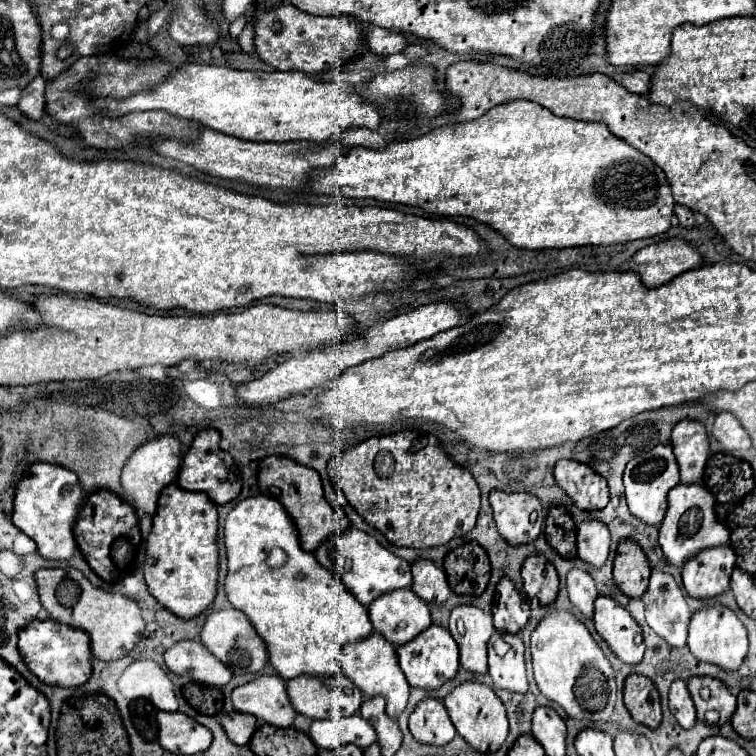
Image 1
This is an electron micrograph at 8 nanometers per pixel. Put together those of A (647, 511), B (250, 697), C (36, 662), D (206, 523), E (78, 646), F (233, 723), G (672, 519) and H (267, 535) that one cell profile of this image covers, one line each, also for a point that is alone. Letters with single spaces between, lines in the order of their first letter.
A
B
C E
D
F
G
H

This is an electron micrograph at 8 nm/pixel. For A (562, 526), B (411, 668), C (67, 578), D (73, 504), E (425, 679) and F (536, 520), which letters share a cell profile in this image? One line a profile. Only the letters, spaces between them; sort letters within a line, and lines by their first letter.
A
B E
C
D
F

